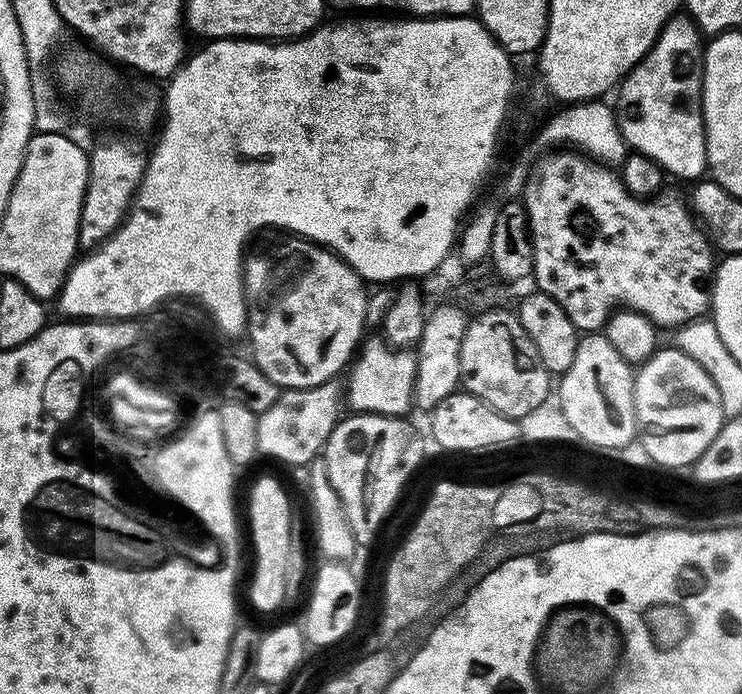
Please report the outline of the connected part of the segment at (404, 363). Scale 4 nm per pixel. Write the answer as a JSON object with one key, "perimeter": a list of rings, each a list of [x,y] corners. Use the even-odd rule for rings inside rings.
{"perimeter":[[[367,337],[353,364],[348,384],[346,382],[346,404],[353,411],[363,414],[374,412],[384,416],[404,416],[413,405],[413,386],[416,384],[416,355],[409,349],[393,349],[383,337]]]}

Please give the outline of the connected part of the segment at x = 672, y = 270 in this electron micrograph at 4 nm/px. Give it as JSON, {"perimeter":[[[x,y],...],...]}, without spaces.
{"perimeter":[[[556,150],[551,154],[542,155],[532,168],[528,182],[522,195],[524,209],[528,211],[528,228],[532,232],[532,253],[534,254],[534,266],[532,276],[536,280],[535,287],[539,291],[550,294],[562,310],[574,322],[577,330],[584,334],[596,334],[608,323],[612,313],[617,310],[640,312],[646,318],[650,318],[657,329],[675,330],[684,324],[690,324],[694,320],[701,319],[710,308],[710,281],[714,275],[714,249],[711,240],[708,239],[703,228],[692,214],[692,209],[684,204],[676,196],[657,195],[655,198],[641,198],[630,194],[624,181],[609,165],[599,163],[589,158],[583,152],[577,150]]]}

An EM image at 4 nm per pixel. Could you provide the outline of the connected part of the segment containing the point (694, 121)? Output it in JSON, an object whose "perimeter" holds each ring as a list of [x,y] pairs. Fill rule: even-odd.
{"perimeter":[[[672,16],[651,50],[620,81],[614,101],[617,125],[627,147],[650,158],[669,177],[681,176],[687,182],[703,177],[708,168],[702,79],[705,45],[700,39],[702,33],[691,16]]]}

